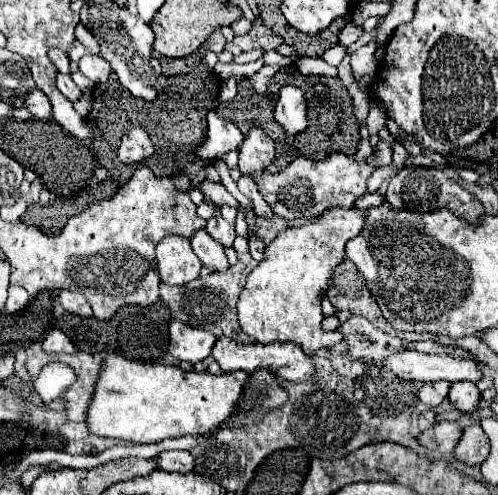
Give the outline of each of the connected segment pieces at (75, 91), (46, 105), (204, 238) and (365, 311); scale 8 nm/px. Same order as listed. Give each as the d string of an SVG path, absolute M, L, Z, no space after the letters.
M58 73L56 83L58 83L60 93L62 93L66 99L70 99L70 101L76 101L76 99L82 95L82 91L76 87L76 83L72 81L70 75L62 75L62 73Z
M32 89L32 91L28 93L24 107L26 107L34 117L38 117L38 119L42 119L42 121L46 121L46 119L52 117L50 99L48 99L42 91L38 91L38 89Z
M198 229L192 235L192 249L198 255L198 259L212 271L226 271L228 269L228 259L224 255L224 247L214 241L206 229Z
M344 259L334 269L332 283L326 295L336 309L348 309L350 313L366 317L380 331L388 335L398 335L398 331L392 329L392 325L382 317L382 311L378 309L376 299L368 291L362 273L358 273L358 269L350 259Z

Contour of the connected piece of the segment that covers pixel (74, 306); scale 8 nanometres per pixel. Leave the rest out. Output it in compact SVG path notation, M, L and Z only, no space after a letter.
M62 289L60 291L60 303L62 307L68 311L68 313L74 313L74 315L80 315L80 317L92 317L92 307L90 303L86 301L86 297L78 291L68 291L68 289Z

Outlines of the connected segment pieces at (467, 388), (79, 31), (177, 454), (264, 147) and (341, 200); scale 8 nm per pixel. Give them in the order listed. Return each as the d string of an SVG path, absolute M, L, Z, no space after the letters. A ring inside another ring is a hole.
M458 381L450 385L448 391L448 401L462 413L472 413L476 411L476 405L480 401L480 391L474 383L470 381Z
M80 23L78 27L76 27L76 39L90 51L90 53L94 53L94 55L98 55L98 43L96 43L96 39L94 39L94 35Z
M164 451L158 457L158 465L162 471L190 473L194 471L194 455L190 451Z
M252 127L244 137L242 145L238 147L238 159L240 159L238 167L242 175L250 177L250 173L262 171L272 163L274 141L260 127Z
M342 151L330 153L322 161L314 161L310 157L294 157L286 169L280 173L268 173L270 177L264 177L262 173L254 175L254 183L258 185L260 195L276 213L284 219L314 219L322 215L322 211L330 209L330 205L338 207L352 207L358 197L366 195L366 181L372 175L374 167L368 163L368 159L356 159L356 155L346 155Z

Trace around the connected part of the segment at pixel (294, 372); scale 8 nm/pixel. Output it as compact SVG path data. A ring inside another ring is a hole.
M220 337L212 349L214 359L220 363L222 371L236 371L242 369L246 373L258 369L258 367L268 367L272 373L276 373L278 377L286 379L286 381L294 381L294 383L304 383L310 381L314 377L314 361L310 355L306 355L296 343L238 343L234 339L228 337Z

